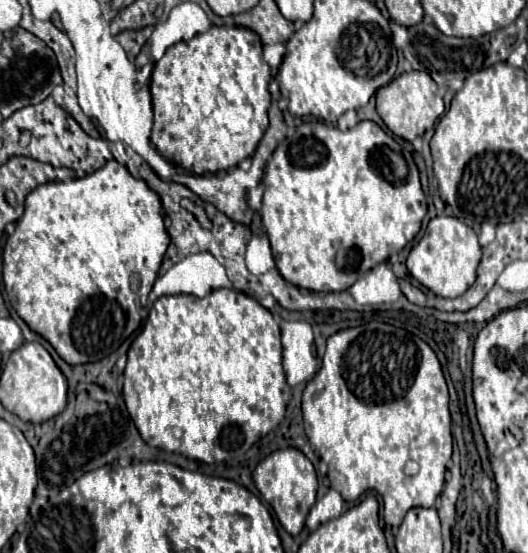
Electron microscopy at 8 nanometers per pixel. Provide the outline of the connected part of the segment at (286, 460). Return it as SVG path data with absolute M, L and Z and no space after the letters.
M282 449L270 453L264 461L258 463L254 469L254 483L264 497L266 503L274 509L278 521L290 535L298 535L304 527L304 519L308 515L308 509L314 505L316 499L316 489L318 489L318 479L312 463L306 459L306 455L300 449Z

